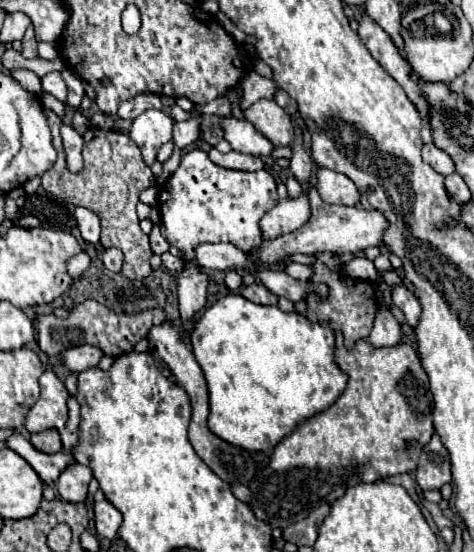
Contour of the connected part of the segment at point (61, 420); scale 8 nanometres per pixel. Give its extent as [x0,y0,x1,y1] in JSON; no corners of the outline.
[25,371,67,433]

